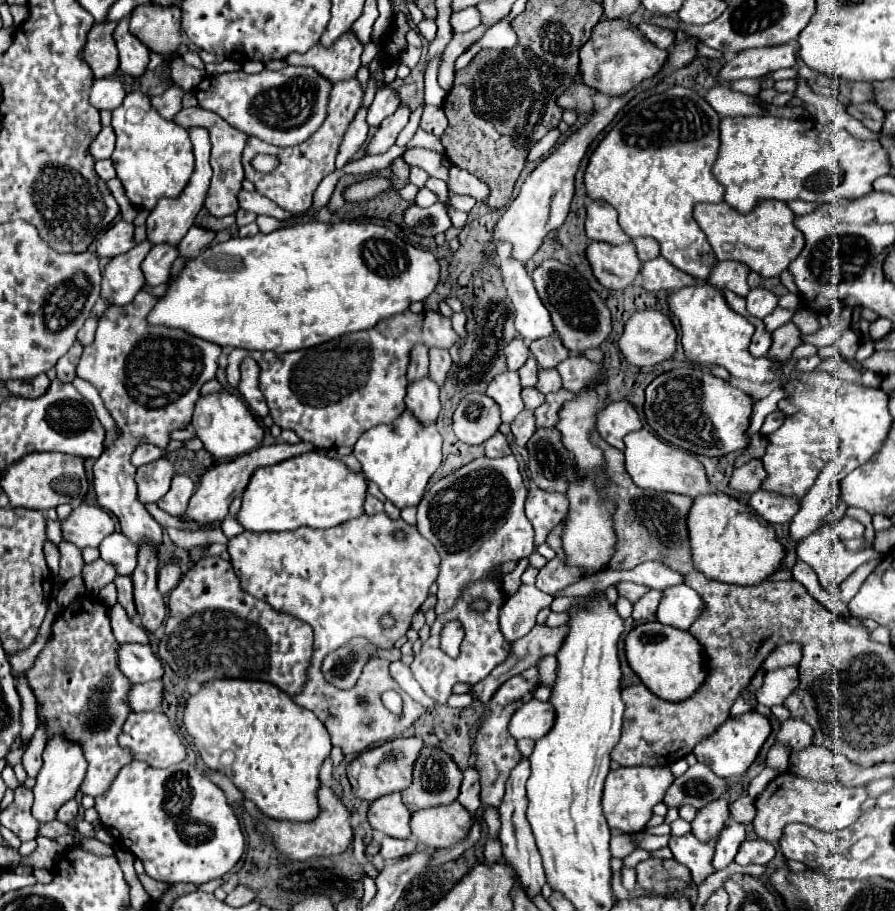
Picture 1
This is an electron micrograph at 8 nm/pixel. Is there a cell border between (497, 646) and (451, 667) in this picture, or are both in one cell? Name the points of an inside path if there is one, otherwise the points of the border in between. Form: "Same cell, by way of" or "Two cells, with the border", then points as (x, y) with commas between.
Same cell, by way of (483, 652), (454, 667)

